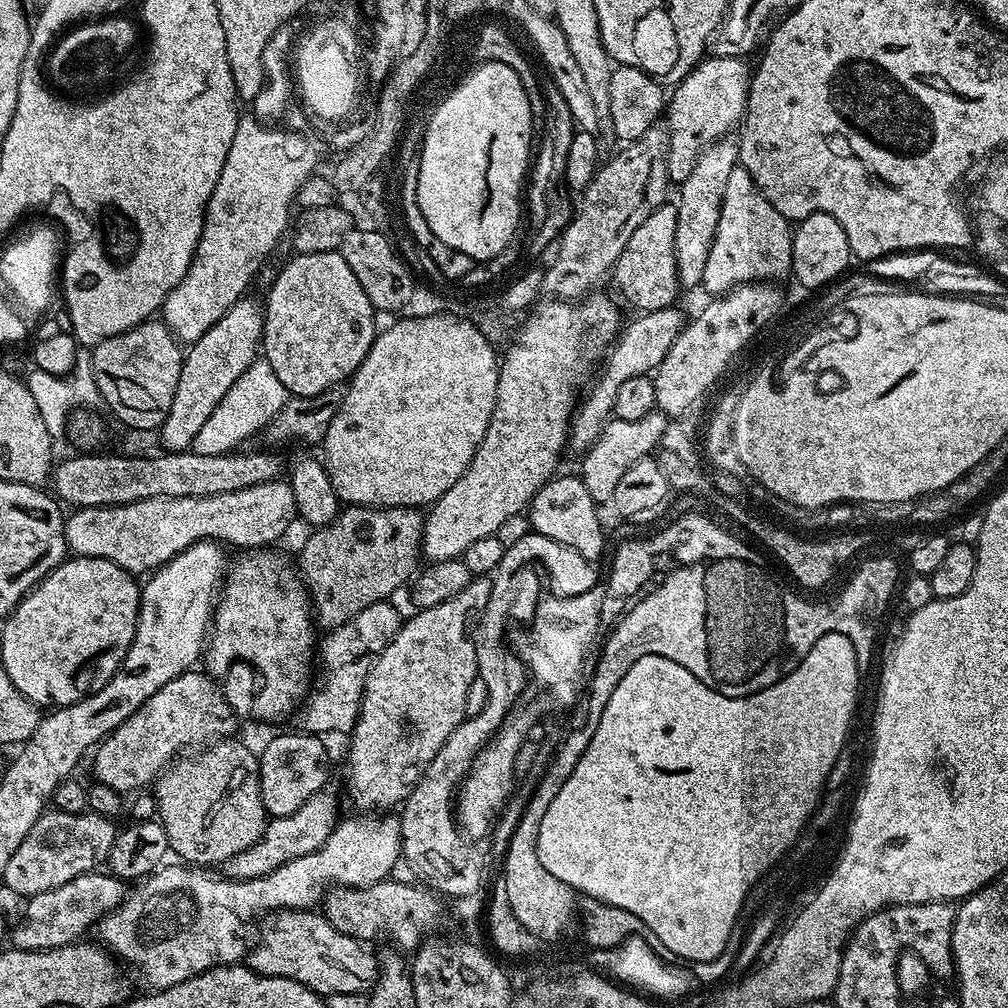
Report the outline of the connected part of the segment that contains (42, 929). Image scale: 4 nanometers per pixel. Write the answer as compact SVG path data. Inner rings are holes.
M108 870L86 872L72 878L56 889L27 897L24 917L10 932L11 947L22 950L50 950L58 946L77 943L87 928L92 929L122 903L126 895L125 881Z

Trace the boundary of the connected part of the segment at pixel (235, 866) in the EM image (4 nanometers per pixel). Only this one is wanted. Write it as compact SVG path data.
M325 786L320 792L306 798L306 802L302 802L302 806L294 810L294 814L271 817L265 823L263 838L254 842L254 846L242 850L242 854L234 854L234 858L223 864L223 875L232 880L262 878L278 870L278 866L286 866L286 862L294 862L304 854L314 854L314 850L318 850L318 846L322 846L322 842L326 842L326 838L330 838L336 828L338 817L341 815L339 812L340 800L336 797L335 790L332 786Z

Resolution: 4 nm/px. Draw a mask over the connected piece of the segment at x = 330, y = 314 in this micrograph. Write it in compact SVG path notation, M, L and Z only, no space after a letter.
M339 251L323 252L322 254L296 254L293 260L281 270L276 276L276 281L268 288L268 297L263 297L262 307L264 309L264 338L262 341L262 356L270 362L270 366L274 366L274 374L278 374L278 379L282 381L282 386L286 386L286 390L292 396L313 396L314 394L322 394L322 390L326 390L335 384L344 384L351 377L353 372L358 370L358 366L366 358L366 354L370 350L370 346L376 341L378 335L378 327L376 328L376 319L378 313L372 307L370 298L366 298L366 290L362 290L358 278L354 278L354 270L350 270L350 266L346 266L346 258L342 258Z

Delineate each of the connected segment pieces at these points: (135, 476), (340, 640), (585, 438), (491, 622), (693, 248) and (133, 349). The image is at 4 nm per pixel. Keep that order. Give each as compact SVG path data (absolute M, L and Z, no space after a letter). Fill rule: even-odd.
M185 450L182 452L164 452L162 456L150 458L138 458L136 456L120 456L118 454L102 454L103 452L86 452L83 454L74 454L76 456L66 459L64 462L60 461L53 467L53 475L51 477L51 485L54 486L55 495L63 502L70 503L73 507L115 507L118 504L130 504L134 501L145 500L150 497L206 497L213 496L218 493L230 493L234 490L244 489L246 486L258 485L264 481L272 481L279 479L283 473L282 466L284 464L283 458L274 452L250 452L242 454L243 452L224 453L222 455L200 455L195 450Z
M379 600L366 606L366 610L354 614L354 618L350 618L350 622L331 629L325 635L328 637L325 640L323 637L319 641L318 683L309 691L306 703L298 712L298 717L300 716L301 722L304 723L302 728L305 733L351 733L360 713L366 678L372 668L372 660L369 658L379 654L396 637L401 623L402 615L400 616L399 610L392 605L392 602Z
M673 306L645 312L637 315L637 320L632 320L621 327L617 337L612 341L594 379L591 381L592 389L579 401L578 407L572 417L570 429L570 448L583 454L589 446L598 438L598 434L604 429L612 416L614 406L614 394L618 394L618 386L626 382L626 378L646 376L655 373L656 367L666 358L670 346L679 338L684 329L686 316L679 312L679 307ZM600 372L600 373L599 373ZM596 378L596 381L594 381ZM585 399L585 400L584 400Z
M530 532L521 541L514 542L512 546L504 550L503 558L490 578L492 586L490 599L486 602L486 610L483 611L480 622L476 624L476 628L472 632L477 677L484 681L488 693L512 692L512 696L508 696L508 700L504 700L504 713L507 715L510 715L523 697L528 676L524 670L522 672L512 668L500 668L500 659L506 654L501 638L508 623L522 621L525 623L531 621L534 615L540 597L535 564L540 563L545 566L549 587L554 589L555 595L572 597L586 592L585 588L564 588L564 584L560 584L560 580L556 580L556 568L552 568L552 564L556 564L556 560L548 560L548 556L540 556L540 552L536 552L536 548L528 548L528 544L532 544L532 540L543 540L544 537L544 535Z
M729 134L722 140L716 140L694 162L694 170L690 170L690 178L679 185L680 200L676 204L676 225L674 226L674 258L680 279L681 289L699 289L702 285L702 270L706 270L706 262L710 259L710 246L714 246L714 234L718 230L718 218L722 210L722 194L726 192L726 182L730 174L738 166L740 159L740 142L735 135Z
M149 318L128 332L106 338L91 349L90 359L100 400L108 403L109 410L122 423L152 430L164 425L174 402L178 374L182 374L184 352L163 319Z

